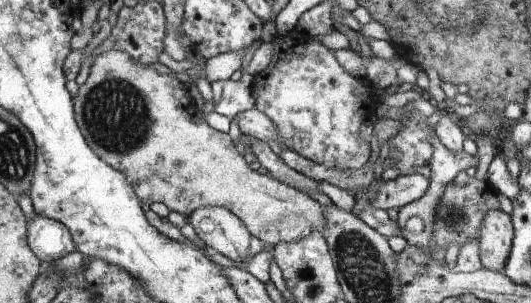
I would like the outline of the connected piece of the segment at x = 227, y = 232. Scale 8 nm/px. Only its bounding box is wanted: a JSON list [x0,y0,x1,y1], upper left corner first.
[187,207,254,264]

